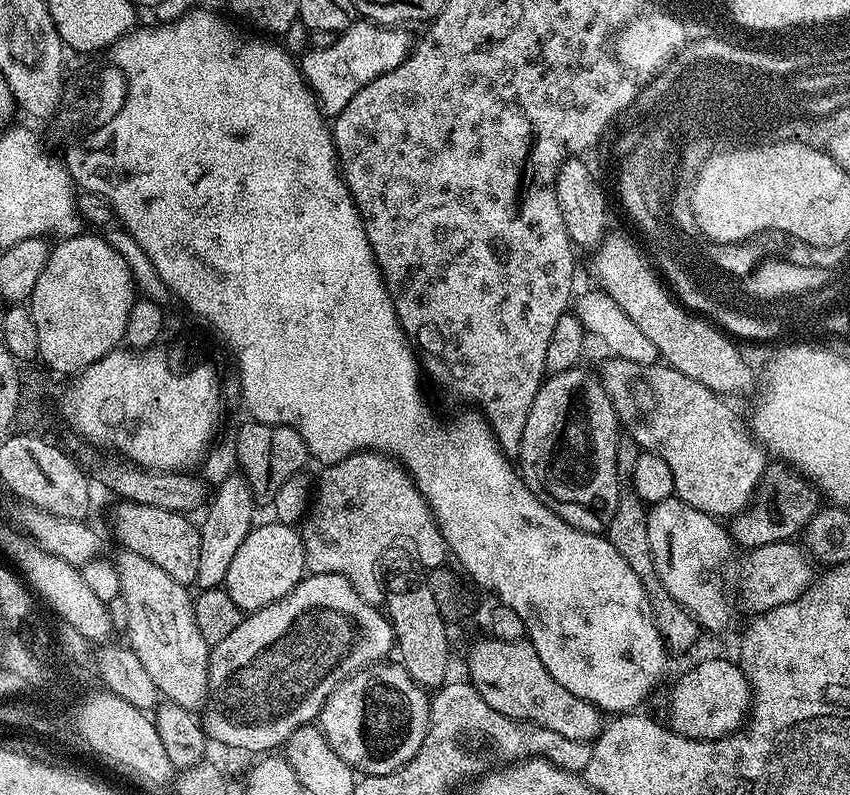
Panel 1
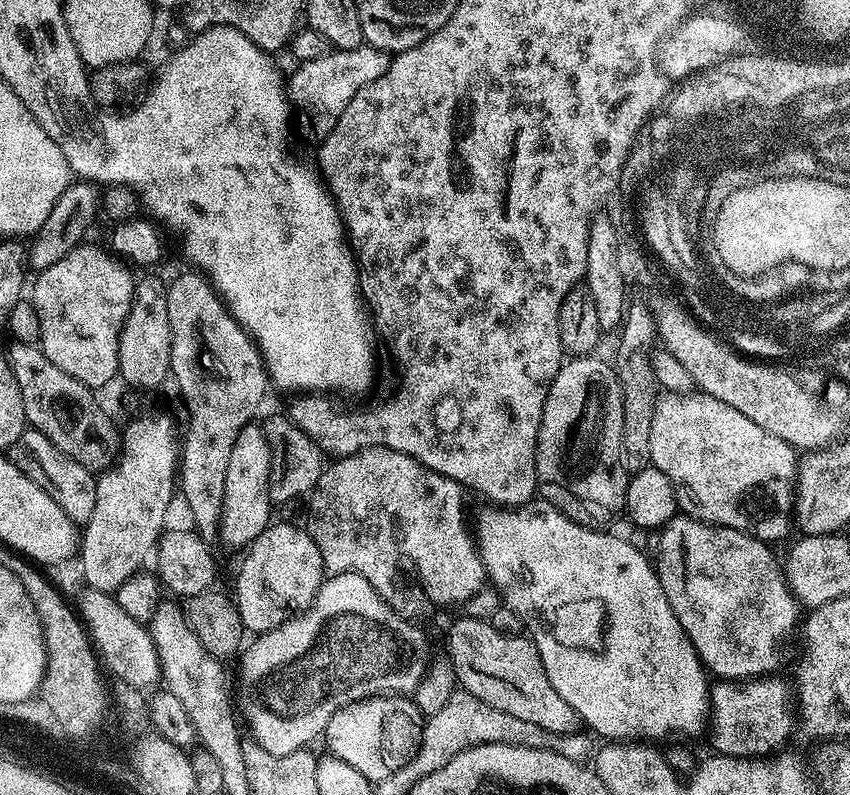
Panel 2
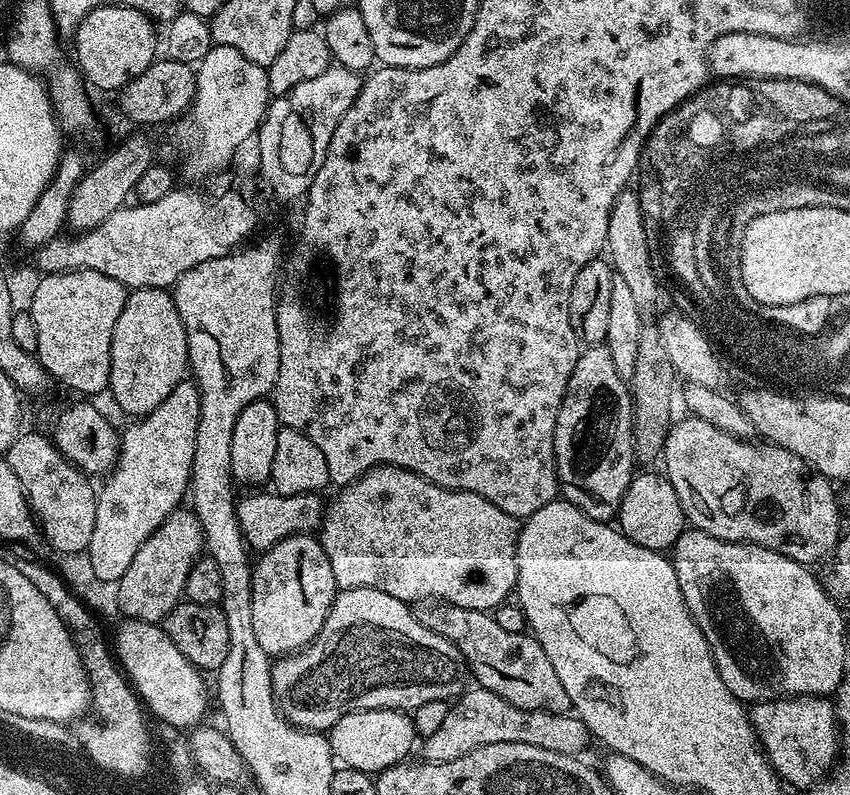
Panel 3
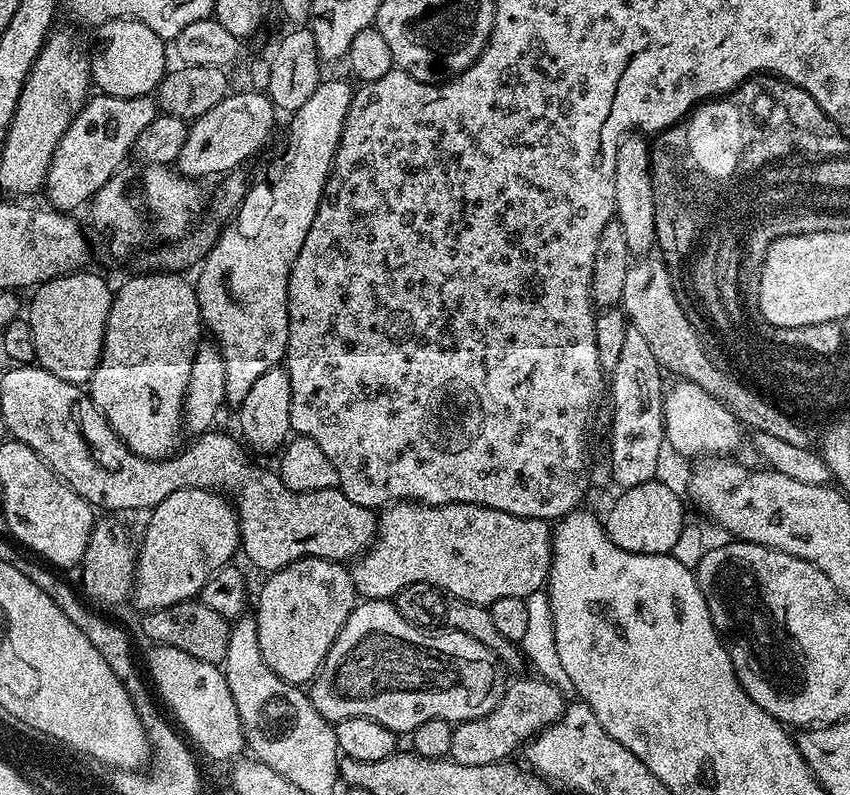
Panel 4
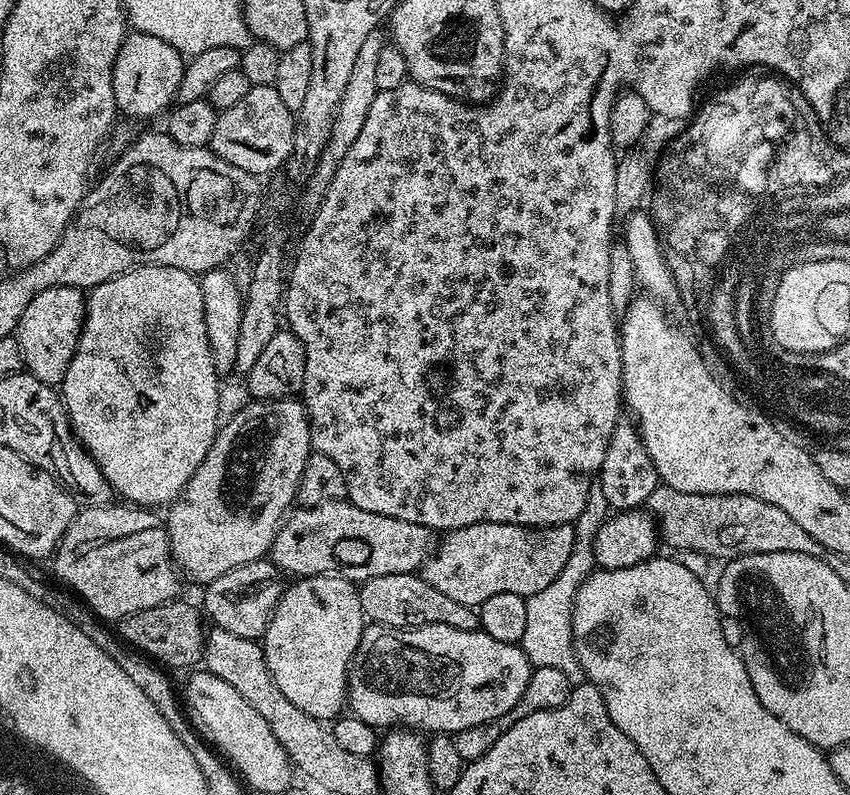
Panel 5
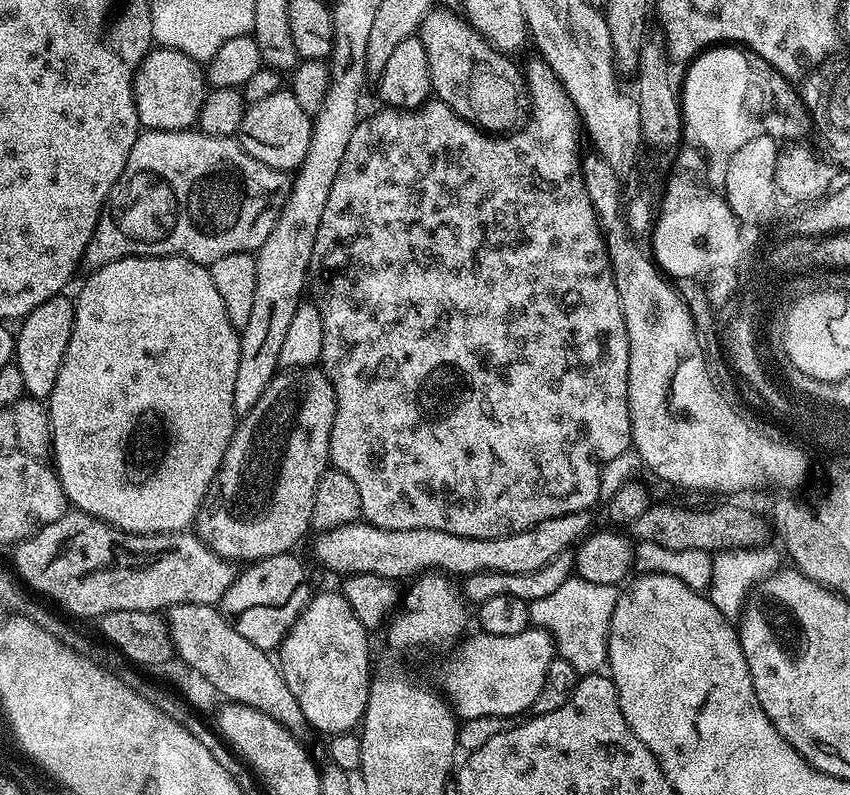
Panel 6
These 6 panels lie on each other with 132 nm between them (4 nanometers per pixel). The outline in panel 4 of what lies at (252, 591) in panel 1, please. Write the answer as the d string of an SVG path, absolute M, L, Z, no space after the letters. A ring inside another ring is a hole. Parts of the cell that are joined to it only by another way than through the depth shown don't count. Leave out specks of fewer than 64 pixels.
M307 556L271 573L256 600L258 646L266 666L288 684L307 685L320 673L334 638L358 603L352 573L343 563Z

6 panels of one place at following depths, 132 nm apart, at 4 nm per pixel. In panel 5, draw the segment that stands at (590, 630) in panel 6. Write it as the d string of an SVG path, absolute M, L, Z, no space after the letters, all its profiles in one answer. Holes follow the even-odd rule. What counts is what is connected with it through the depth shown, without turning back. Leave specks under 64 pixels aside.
M593 486L586 498L586 506L582 506L582 514L574 521L576 526L576 541L574 550L570 550L570 559L566 566L562 566L558 578L546 586L546 590L538 590L538 594L526 599L526 630L522 634L519 645L526 654L526 658L533 668L551 666L566 674L566 678L575 686L585 683L586 677L582 666L578 662L578 654L572 637L572 611L580 584L597 567L596 559L592 553L592 543L598 530L610 515L610 509L602 490Z

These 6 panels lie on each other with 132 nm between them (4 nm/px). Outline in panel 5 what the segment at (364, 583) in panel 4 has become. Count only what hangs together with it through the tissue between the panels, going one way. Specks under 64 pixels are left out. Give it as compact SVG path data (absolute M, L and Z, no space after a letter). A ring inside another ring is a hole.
M478 522L474 526L458 528L454 532L445 532L439 537L432 557L424 564L422 575L434 590L454 598L454 602L462 602L462 606L479 609L490 594L518 594L522 597L538 594L538 590L546 590L554 578L562 571L562 566L570 559L570 550L574 550L576 526L557 524L555 528L523 528L520 524L503 524L502 522Z

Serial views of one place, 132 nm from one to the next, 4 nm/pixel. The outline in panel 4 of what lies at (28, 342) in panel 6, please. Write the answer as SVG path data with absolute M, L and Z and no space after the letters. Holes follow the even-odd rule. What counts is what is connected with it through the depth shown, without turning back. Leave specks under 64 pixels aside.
M77 270L47 280L31 293L32 305L26 308L39 367L50 370L50 374L62 378L62 382L81 386L91 381L100 365L104 331L114 295L98 273L88 271Z

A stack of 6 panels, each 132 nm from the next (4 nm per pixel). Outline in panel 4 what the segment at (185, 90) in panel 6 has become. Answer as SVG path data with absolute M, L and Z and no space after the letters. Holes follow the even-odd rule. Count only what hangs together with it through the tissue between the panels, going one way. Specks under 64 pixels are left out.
M108 20L99 25L97 32L100 33L96 36L96 45L90 48L93 85L106 96L152 96L164 81L165 71L169 67L164 57L165 41L154 34L150 26L137 20Z

